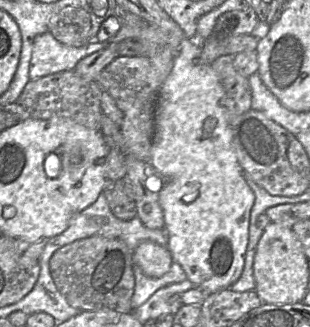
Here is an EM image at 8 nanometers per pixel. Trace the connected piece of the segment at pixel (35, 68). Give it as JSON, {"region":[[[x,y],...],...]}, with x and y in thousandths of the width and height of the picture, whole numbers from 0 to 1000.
{"region":[[[161,98],[119,107],[106,122],[94,208],[97,245],[239,214],[258,183],[339,147],[352,128],[287,131],[268,144],[232,144],[187,128]]]}

